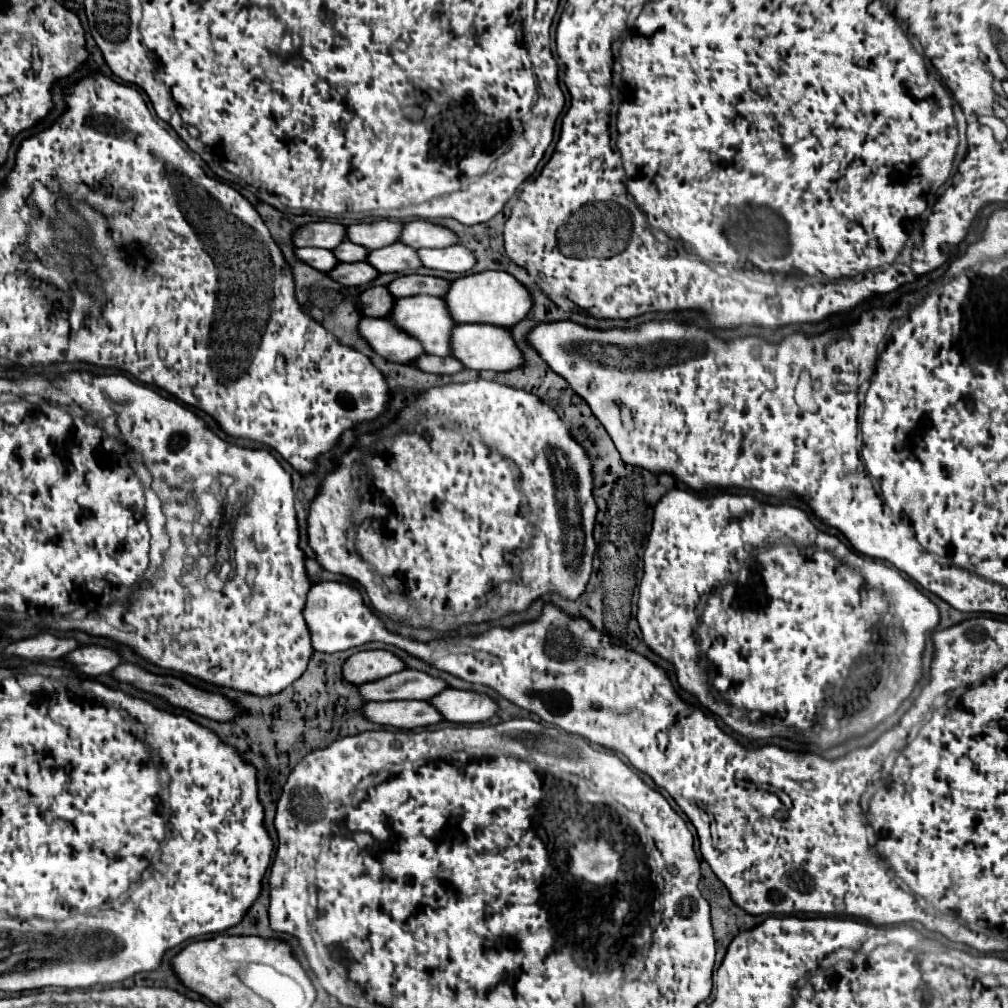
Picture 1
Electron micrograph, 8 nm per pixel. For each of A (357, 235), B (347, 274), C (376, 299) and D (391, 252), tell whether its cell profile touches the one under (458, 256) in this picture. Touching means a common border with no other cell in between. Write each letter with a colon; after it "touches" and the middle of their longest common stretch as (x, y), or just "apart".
A: apart
B: apart
C: apart
D: touches (418, 258)

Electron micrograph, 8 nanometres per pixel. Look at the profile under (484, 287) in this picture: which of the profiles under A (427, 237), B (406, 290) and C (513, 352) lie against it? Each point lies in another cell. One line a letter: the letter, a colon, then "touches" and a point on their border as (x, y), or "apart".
A: apart
B: touches (448, 290)
C: touches (484, 322)

